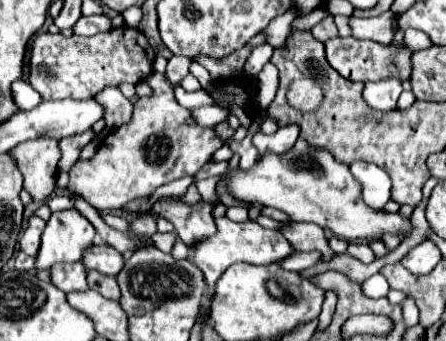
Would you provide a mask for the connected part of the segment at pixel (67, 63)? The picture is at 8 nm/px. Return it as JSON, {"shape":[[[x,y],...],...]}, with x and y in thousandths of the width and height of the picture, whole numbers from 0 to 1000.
{"shape":[[[256,82],[202,111],[143,111],[139,100],[103,94],[72,117],[67,246],[81,270],[90,270],[94,293],[193,293],[211,287],[238,252],[265,252],[269,240],[323,240],[341,211],[345,164],[345,141],[327,123],[327,106],[300,82]]]}

